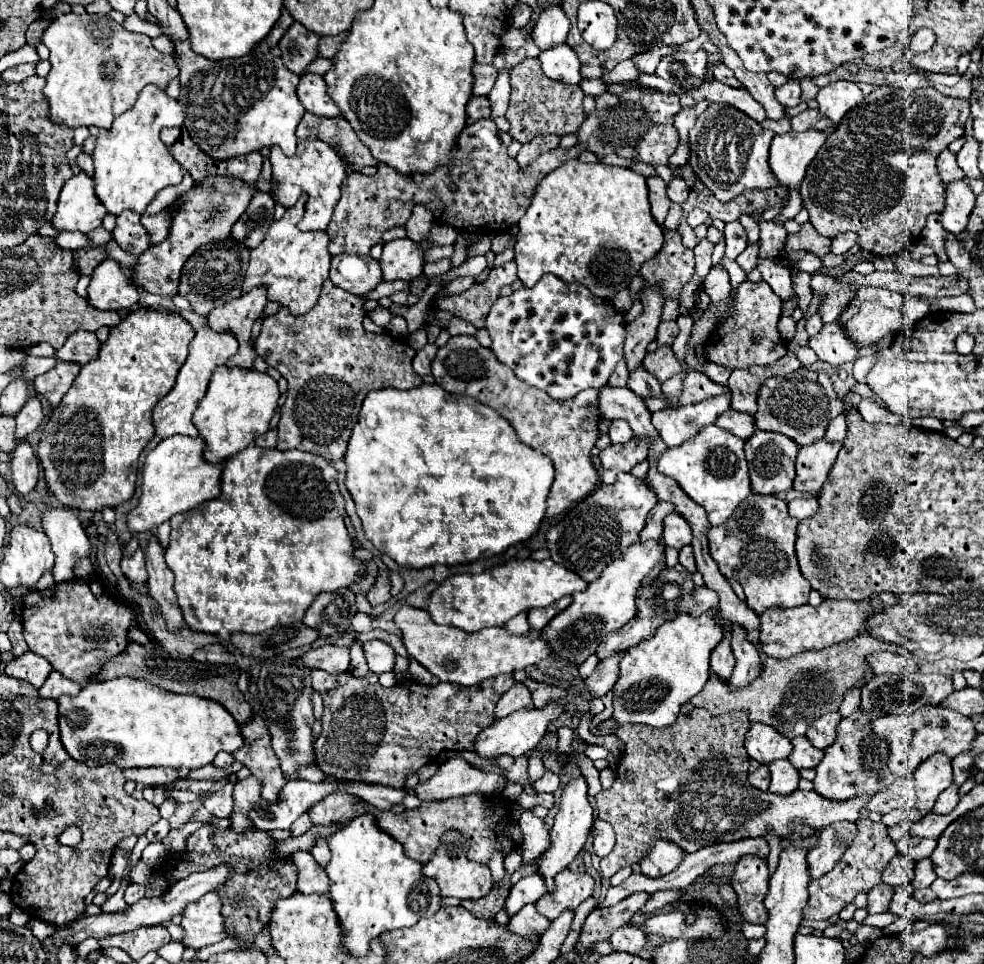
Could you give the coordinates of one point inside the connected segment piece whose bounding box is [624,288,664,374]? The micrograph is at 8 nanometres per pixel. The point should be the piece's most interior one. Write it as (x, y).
(642, 331)

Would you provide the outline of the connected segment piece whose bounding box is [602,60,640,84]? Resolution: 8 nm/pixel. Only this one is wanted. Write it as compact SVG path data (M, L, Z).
M624 60L624 62L620 62L612 72L608 72L602 80L604 80L606 84L610 84L610 82L626 82L626 80L634 80L634 78L638 78L638 76L640 76L640 72L636 70L634 62L632 62L632 60Z

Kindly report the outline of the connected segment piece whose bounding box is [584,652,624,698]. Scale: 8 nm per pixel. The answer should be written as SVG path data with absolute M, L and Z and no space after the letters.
M620 652L616 656L610 656L610 658L602 660L602 662L598 662L596 670L588 678L584 678L584 684L588 688L590 698L602 698L612 688L612 684L616 682L618 662L620 662L622 656L624 656L624 652Z

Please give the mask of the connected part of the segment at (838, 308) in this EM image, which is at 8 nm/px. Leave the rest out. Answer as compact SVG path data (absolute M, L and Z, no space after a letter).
M816 272L812 276L810 286L812 286L814 292L818 292L823 297L819 314L822 316L824 324L830 324L830 322L838 320L838 316L852 301L856 290L859 288L834 280L832 276L826 276L826 274L820 274L820 272Z

